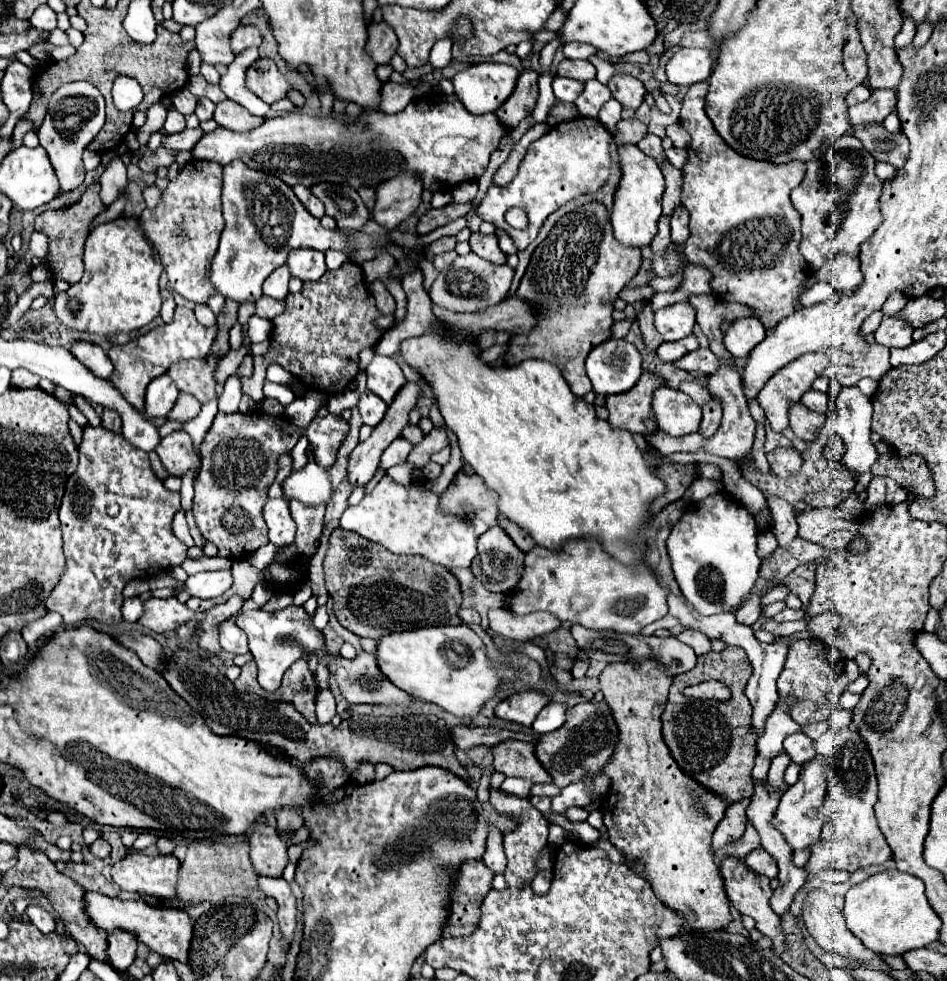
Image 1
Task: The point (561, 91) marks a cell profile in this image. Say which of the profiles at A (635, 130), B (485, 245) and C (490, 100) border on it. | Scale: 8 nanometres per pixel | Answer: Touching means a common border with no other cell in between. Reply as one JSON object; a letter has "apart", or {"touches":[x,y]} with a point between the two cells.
{"A":"apart","B":"apart","C":"apart"}

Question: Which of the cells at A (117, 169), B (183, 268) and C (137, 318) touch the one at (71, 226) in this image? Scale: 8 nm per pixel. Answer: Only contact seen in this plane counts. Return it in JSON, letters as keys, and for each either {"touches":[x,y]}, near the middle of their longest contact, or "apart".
{"A":{"touches":[99,196]},"B":"apart","C":{"touches":[82,259]}}

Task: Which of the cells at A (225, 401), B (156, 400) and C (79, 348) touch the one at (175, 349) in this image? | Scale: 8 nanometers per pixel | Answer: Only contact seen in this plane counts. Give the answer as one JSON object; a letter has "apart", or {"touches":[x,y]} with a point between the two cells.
{"A":"apart","B":{"touches":[146,388]},"C":{"touches":[111,364]}}

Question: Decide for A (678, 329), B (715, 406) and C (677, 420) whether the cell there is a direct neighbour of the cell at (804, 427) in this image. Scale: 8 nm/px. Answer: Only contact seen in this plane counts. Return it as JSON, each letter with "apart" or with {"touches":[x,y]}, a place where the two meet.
{"A":"apart","B":"apart","C":"apart"}

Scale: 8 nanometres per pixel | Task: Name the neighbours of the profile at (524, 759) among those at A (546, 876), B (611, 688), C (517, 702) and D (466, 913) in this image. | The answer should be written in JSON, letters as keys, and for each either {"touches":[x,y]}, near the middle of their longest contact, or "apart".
{"A":"apart","B":"apart","C":"apart","D":"apart"}

